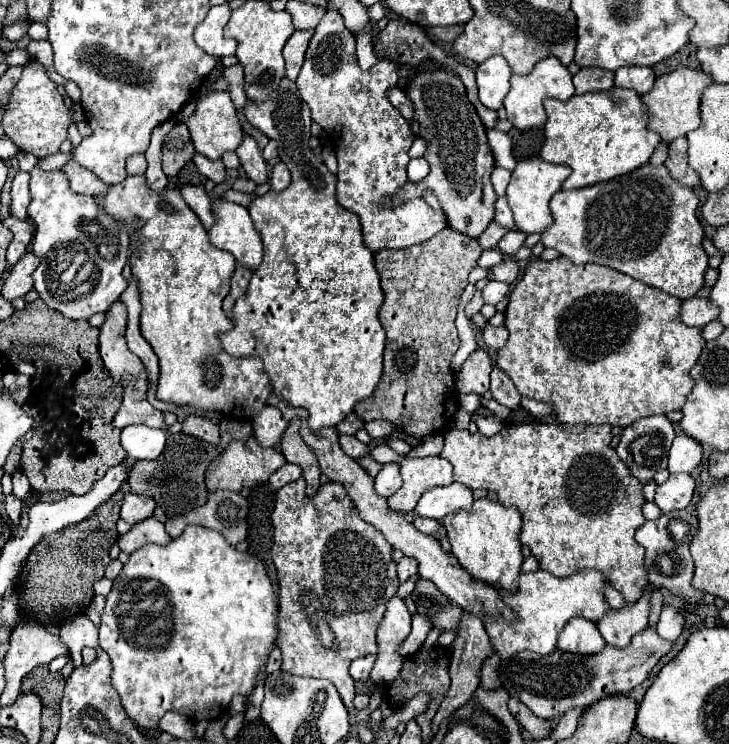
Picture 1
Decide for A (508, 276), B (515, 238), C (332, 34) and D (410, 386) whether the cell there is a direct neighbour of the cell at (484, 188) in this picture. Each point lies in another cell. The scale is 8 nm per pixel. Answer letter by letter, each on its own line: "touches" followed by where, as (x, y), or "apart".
A: apart
B: apart
C: touches (400, 203)
D: touches (469, 235)

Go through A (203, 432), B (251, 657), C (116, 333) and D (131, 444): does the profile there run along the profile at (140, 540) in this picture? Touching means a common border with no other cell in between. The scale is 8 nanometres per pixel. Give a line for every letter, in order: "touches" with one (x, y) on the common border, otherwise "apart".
A: apart
B: touches (152, 543)
C: apart
D: apart

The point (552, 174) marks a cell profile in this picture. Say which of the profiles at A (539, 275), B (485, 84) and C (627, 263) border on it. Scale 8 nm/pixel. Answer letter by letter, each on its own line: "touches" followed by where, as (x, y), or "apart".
A: apart
B: apart
C: touches (550, 211)

